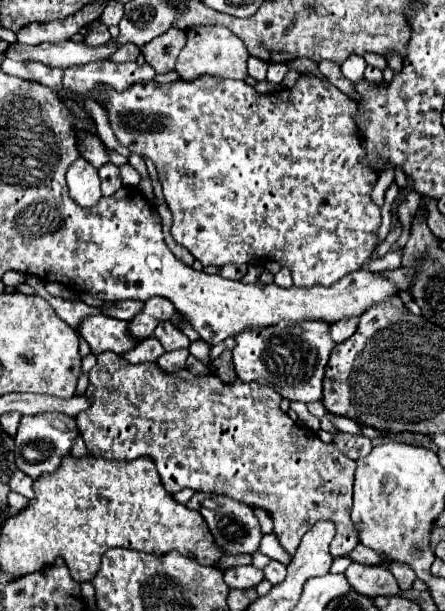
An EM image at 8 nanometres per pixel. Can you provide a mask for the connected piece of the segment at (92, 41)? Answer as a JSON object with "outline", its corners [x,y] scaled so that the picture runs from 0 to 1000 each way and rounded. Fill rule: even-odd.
{"outline":[[[211,33],[202,43],[198,43],[198,56],[189,59],[189,72],[193,75],[229,75],[247,65],[247,52],[243,46],[225,36],[225,33]]]}

